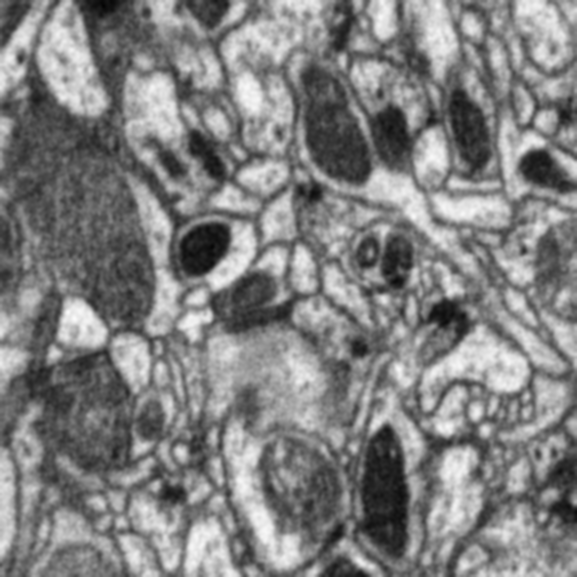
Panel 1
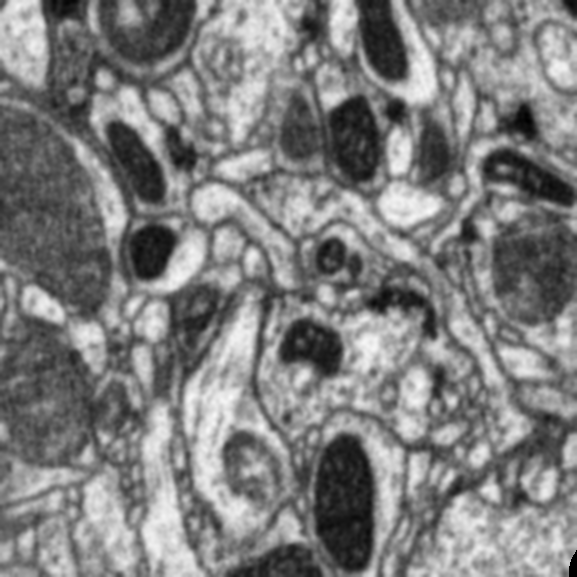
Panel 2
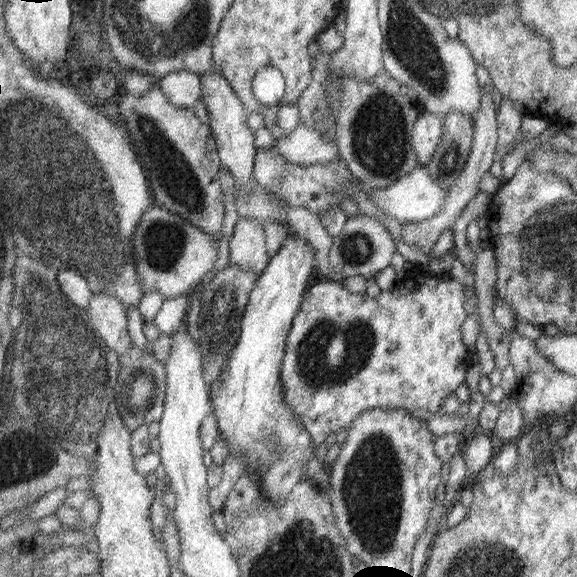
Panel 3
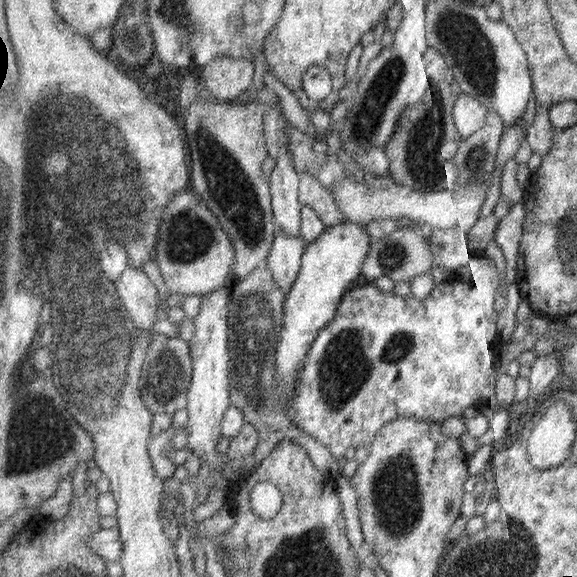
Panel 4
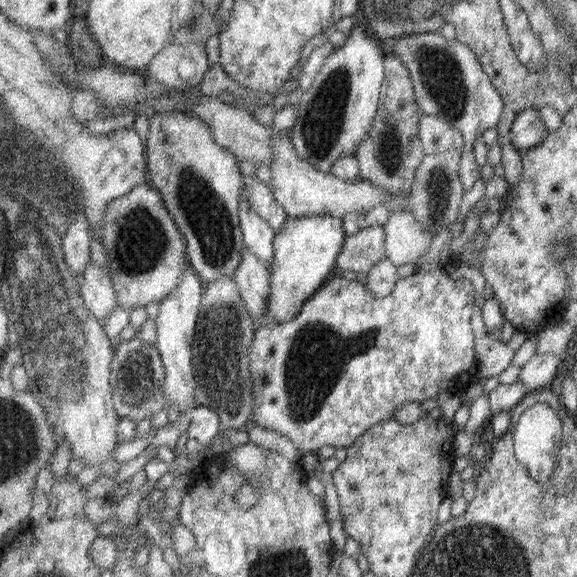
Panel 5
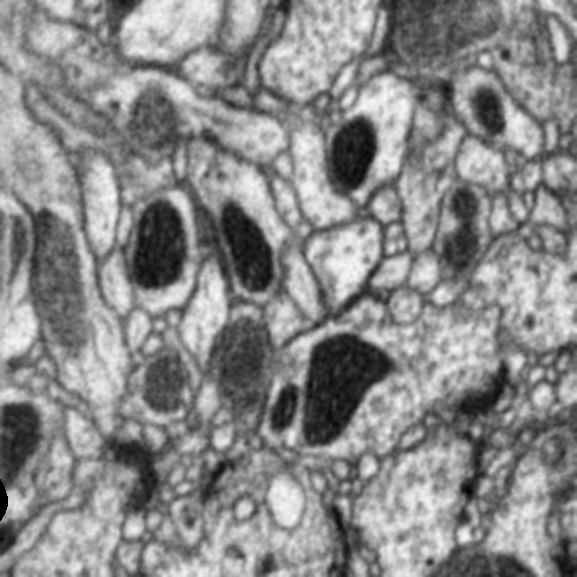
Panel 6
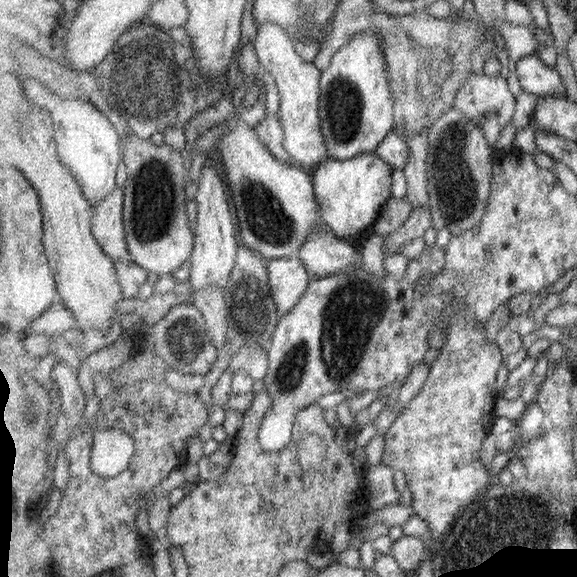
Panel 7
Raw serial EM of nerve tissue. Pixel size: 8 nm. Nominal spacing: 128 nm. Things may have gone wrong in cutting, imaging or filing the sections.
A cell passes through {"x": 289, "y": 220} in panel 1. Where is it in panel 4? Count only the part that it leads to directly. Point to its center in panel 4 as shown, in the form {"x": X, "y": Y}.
{"x": 286, "y": 260}

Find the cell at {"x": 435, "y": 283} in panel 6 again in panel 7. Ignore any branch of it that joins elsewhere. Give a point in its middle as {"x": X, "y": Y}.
{"x": 422, "y": 219}

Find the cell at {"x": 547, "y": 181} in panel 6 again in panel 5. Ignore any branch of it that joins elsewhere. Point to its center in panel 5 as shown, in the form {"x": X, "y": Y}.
{"x": 529, "y": 133}

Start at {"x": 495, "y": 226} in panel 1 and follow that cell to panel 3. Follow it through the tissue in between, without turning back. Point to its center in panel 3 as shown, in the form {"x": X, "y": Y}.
{"x": 417, "y": 198}

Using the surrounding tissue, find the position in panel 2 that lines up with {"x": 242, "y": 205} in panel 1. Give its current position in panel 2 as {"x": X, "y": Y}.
{"x": 202, "y": 203}

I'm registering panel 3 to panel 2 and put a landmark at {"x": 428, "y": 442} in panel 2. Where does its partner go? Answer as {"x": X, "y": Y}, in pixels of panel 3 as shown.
{"x": 455, "y": 430}

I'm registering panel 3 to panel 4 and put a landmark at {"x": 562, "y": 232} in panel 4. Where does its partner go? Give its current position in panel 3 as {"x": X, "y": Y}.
{"x": 533, "y": 244}

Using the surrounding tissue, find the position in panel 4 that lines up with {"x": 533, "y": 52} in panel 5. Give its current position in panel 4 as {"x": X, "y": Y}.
{"x": 574, "y": 40}

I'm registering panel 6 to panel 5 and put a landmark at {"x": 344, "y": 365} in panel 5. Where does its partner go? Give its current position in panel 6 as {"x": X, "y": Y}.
{"x": 367, "y": 386}

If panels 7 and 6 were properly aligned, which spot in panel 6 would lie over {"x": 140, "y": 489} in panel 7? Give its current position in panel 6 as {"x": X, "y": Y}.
{"x": 113, "y": 524}

